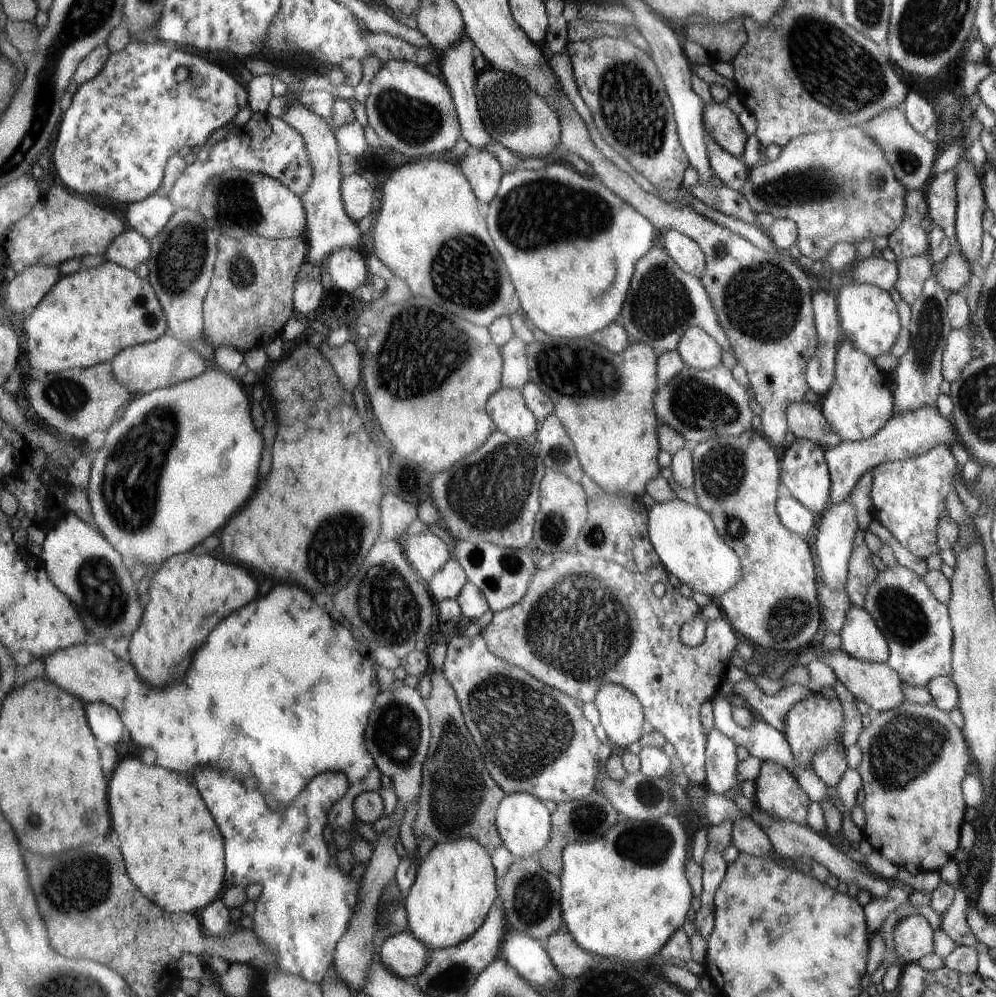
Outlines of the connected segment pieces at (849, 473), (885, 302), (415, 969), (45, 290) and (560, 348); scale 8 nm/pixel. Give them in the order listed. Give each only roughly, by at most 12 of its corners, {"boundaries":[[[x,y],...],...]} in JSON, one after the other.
{"boundaries":[[[936,407],[825,448],[833,504],[879,464],[960,442]],[[844,284],[840,341],[871,359],[902,329],[889,292]],[[404,930],[380,943],[380,960],[413,980],[427,971],[431,948]],[[26,266],[5,283],[3,302],[28,314],[61,278],[57,267]],[[530,343],[584,470],[642,498],[663,474],[660,355]]]}

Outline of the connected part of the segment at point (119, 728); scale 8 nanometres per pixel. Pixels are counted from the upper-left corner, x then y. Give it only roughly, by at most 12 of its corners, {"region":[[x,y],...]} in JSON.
{"region":[[87,703],[91,730],[109,745],[123,742],[127,725],[116,707]]}

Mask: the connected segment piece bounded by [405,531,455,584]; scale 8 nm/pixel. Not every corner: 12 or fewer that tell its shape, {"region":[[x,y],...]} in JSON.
{"region":[[430,531],[410,536],[407,557],[426,584],[455,557]]}

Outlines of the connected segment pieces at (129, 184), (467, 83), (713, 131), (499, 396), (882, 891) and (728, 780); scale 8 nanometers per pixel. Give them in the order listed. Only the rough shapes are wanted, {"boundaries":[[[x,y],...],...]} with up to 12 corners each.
{"boundaries":[[[131,41],[78,88],[52,162],[131,205],[249,104],[222,66]],[[466,36],[441,61],[463,136],[476,149],[494,142],[479,107],[479,48]],[[724,103],[703,104],[703,125],[743,160],[747,134]],[[502,387],[487,404],[500,430],[537,439],[542,422],[523,389]],[[752,818],[784,858],[812,858],[835,882],[884,898],[887,879],[854,861],[810,827],[772,818]],[[712,729],[707,786],[723,795],[738,782],[737,744]]]}

